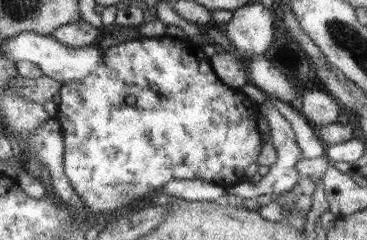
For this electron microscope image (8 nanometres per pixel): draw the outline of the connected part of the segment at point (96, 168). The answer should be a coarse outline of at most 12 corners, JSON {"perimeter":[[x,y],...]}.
{"perimeter":[[188,38],[62,83],[95,222],[167,182],[246,180],[261,107]]}

